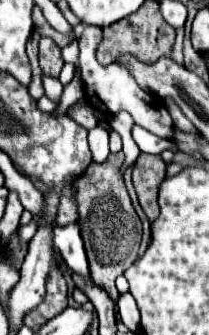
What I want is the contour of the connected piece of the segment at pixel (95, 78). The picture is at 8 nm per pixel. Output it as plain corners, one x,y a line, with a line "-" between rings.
88,25
82,33
82,37
78,39
78,45
80,45
80,69
82,69
82,81
84,81
84,93
86,93
86,99
88,103
102,111
104,115
116,115
118,111
128,111
136,125
148,129
150,133
156,133
164,139
172,139
172,119
162,103
162,107
158,105
156,97
152,93
146,93
138,87
138,83
132,79
132,75
122,67
122,65
100,65
94,57
94,51
96,51
96,45
100,43
102,39
102,29
98,27
92,27

